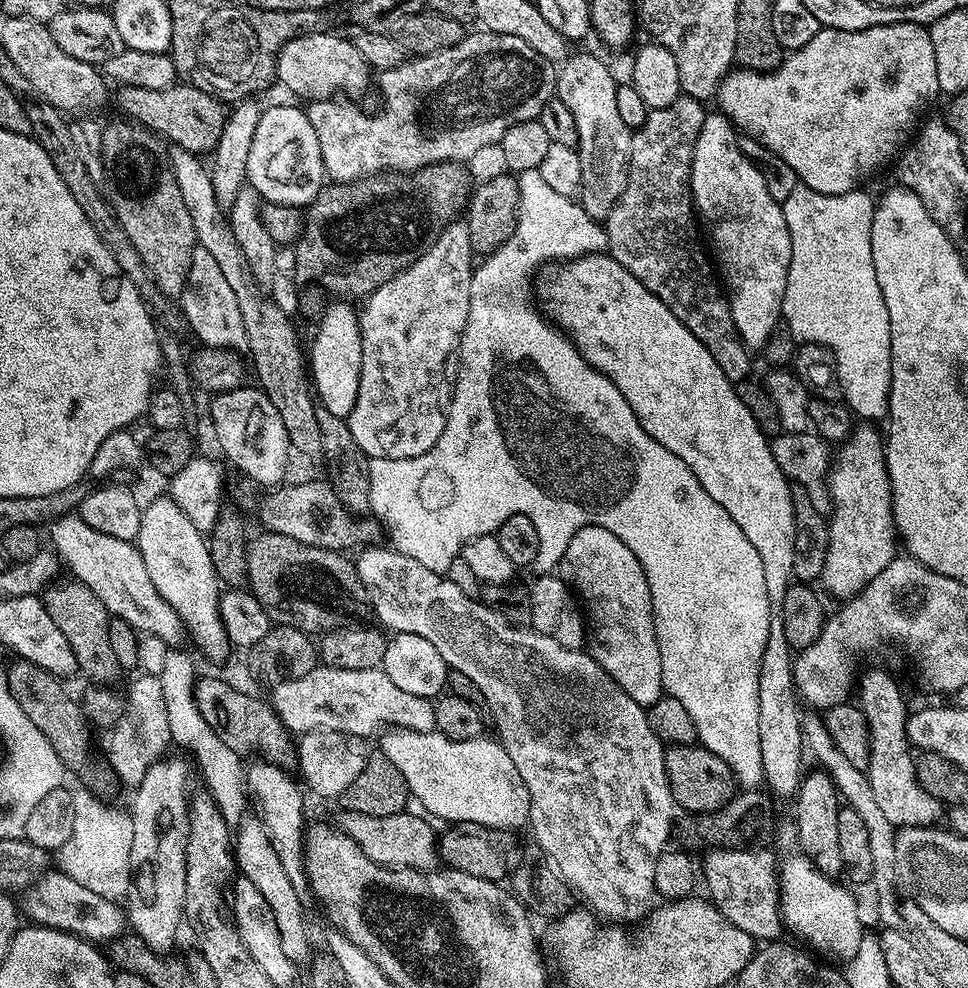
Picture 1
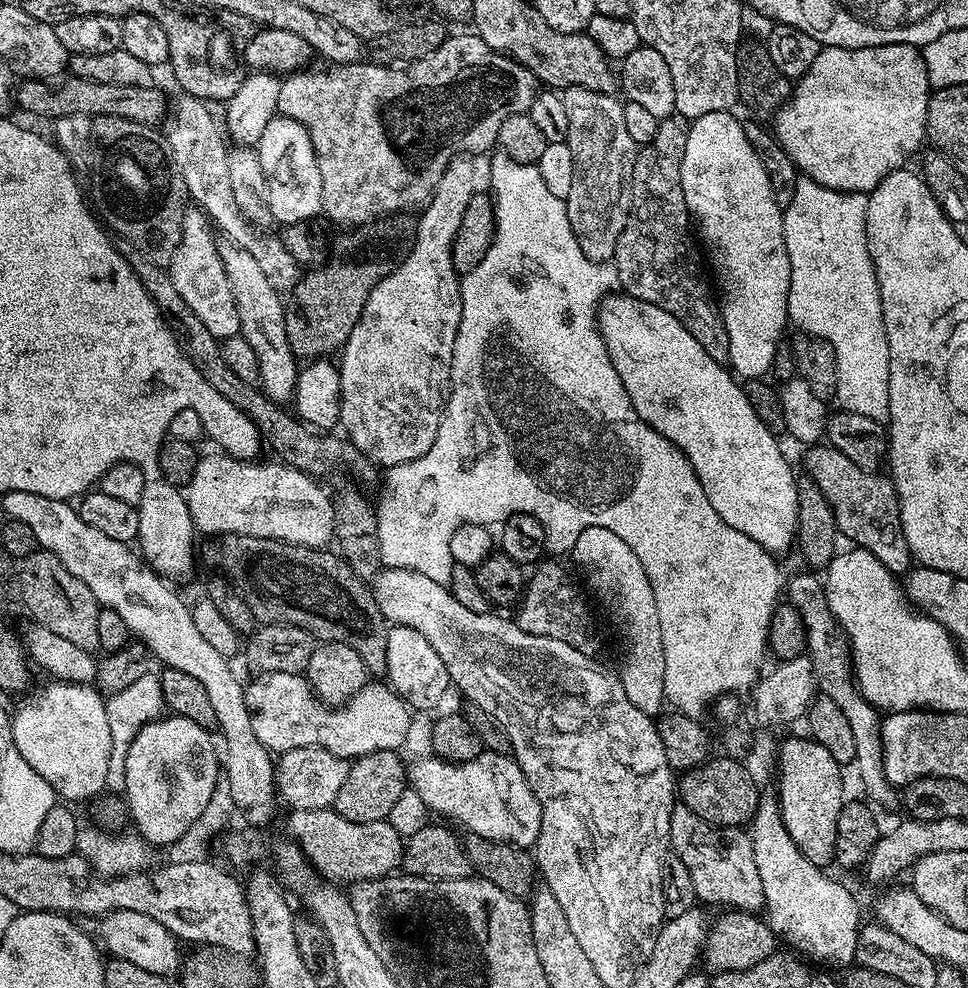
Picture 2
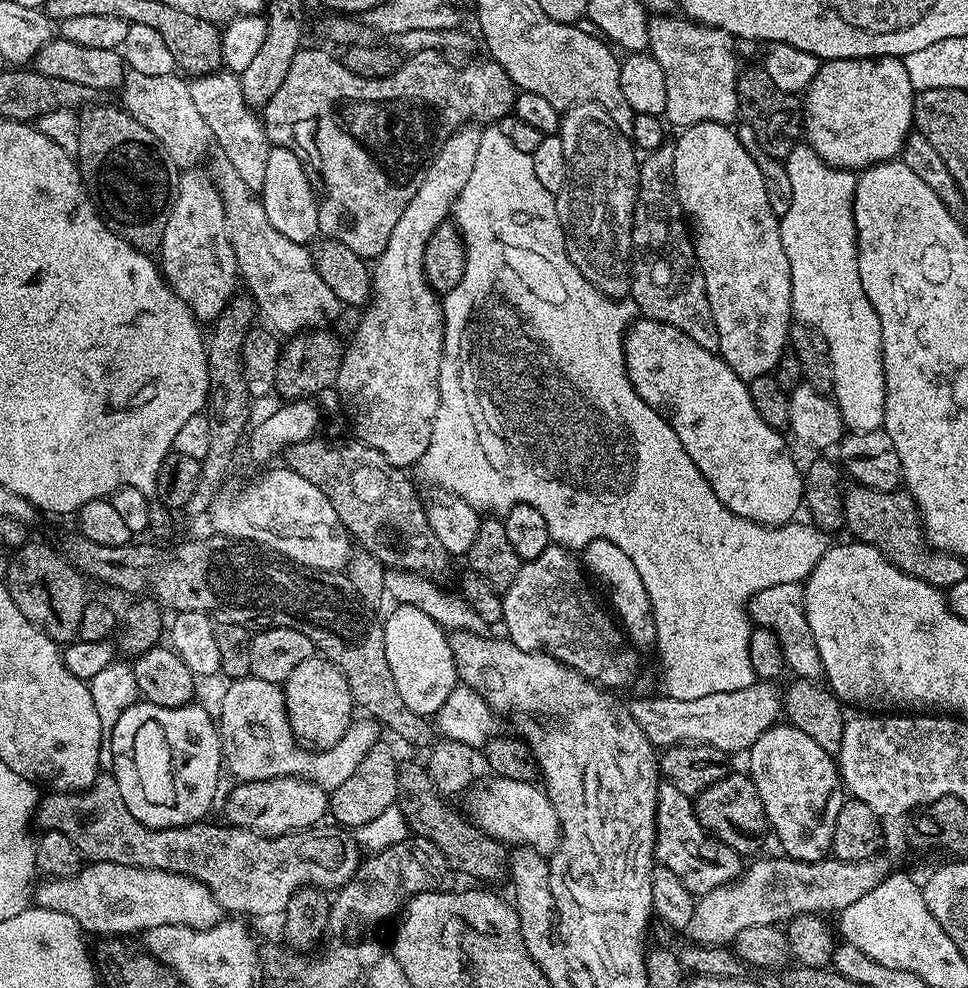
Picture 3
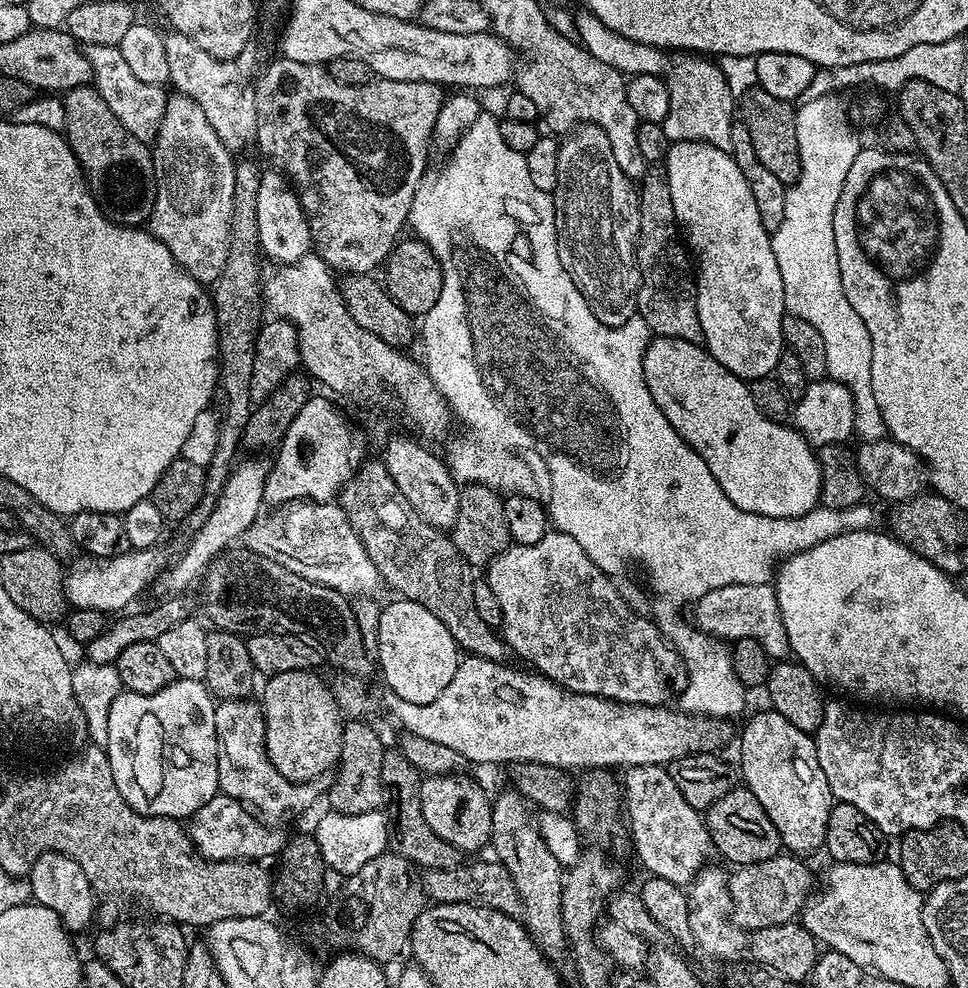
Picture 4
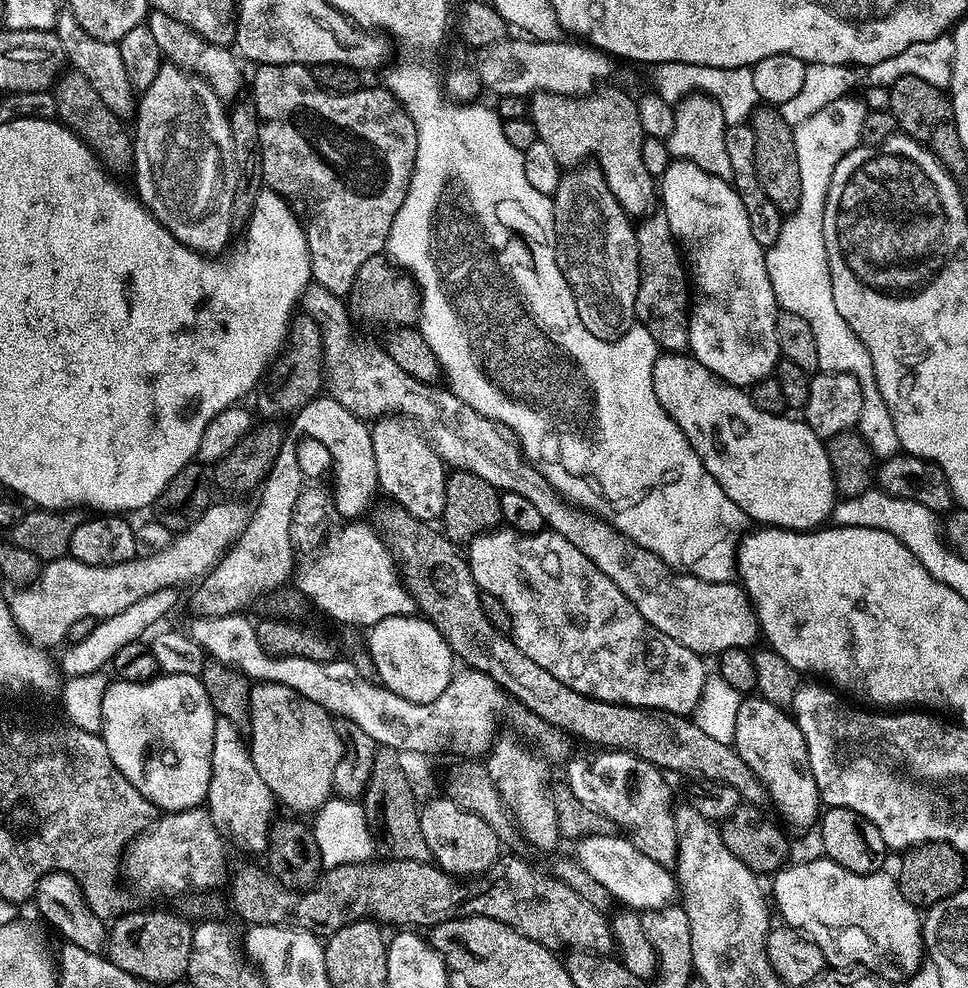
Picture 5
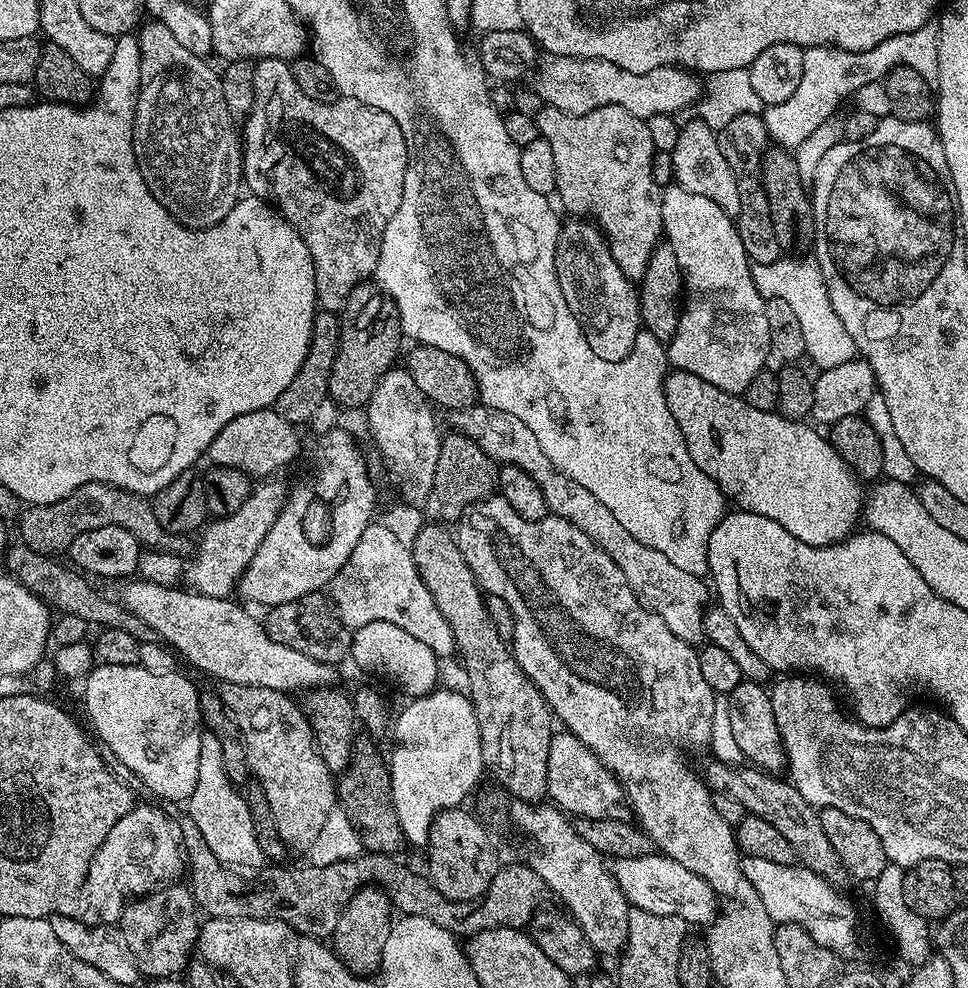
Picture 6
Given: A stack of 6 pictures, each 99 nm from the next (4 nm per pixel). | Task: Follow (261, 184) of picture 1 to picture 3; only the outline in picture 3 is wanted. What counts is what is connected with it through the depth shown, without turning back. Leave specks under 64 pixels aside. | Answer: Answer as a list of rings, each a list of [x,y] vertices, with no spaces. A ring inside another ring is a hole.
[[[269,147],[262,199],[266,218],[270,218],[270,226],[274,226],[278,234],[286,234],[290,242],[305,246],[311,245],[317,239],[320,231],[318,196],[303,159],[293,149]]]

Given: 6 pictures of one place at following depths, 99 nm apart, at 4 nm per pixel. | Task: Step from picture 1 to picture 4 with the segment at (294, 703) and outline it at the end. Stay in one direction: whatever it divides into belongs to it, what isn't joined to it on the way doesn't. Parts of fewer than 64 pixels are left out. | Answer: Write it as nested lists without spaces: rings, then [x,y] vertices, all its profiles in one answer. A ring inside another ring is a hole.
[[[251,699],[225,700],[216,704],[214,726],[218,742],[218,778],[220,792],[250,806],[261,821],[280,826],[291,812],[300,812],[316,800],[316,784],[286,779],[268,761],[264,748],[264,713]]]

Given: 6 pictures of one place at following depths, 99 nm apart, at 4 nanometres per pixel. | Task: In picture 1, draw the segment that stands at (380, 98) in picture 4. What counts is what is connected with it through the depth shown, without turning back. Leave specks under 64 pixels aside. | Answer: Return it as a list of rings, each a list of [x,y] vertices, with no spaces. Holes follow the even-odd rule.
[[[479,30],[473,34],[466,34],[462,38],[462,42],[458,42],[458,46],[450,46],[450,50],[438,50],[429,56],[418,56],[415,58],[405,59],[403,64],[394,66],[393,68],[385,68],[379,73],[380,76],[380,96],[384,99],[384,109],[376,112],[371,116],[368,112],[363,112],[359,108],[359,103],[349,102],[344,98],[333,98],[330,100],[314,100],[307,105],[306,111],[310,118],[310,126],[314,126],[314,134],[318,134],[318,146],[322,150],[322,162],[324,170],[329,181],[337,184],[347,185],[353,180],[362,180],[365,176],[379,176],[381,174],[407,174],[410,172],[418,172],[422,168],[428,168],[432,164],[450,164],[453,162],[468,162],[475,152],[480,152],[483,148],[499,145],[502,134],[506,134],[506,130],[510,126],[514,126],[518,122],[526,122],[539,117],[542,106],[546,106],[546,102],[553,99],[556,90],[556,72],[553,65],[547,60],[543,60],[534,49],[526,46],[526,42],[522,42],[513,36],[506,34],[498,34],[497,32],[489,32],[487,30]]]

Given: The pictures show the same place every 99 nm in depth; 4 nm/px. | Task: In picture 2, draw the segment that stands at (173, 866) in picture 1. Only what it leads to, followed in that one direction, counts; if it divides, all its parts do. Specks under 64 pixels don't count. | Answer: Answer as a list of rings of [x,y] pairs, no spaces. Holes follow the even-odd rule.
[[[168,714],[163,718],[149,722],[144,728],[140,729],[140,732],[136,735],[136,739],[130,742],[125,760],[125,790],[123,792],[123,795],[128,798],[128,810],[126,806],[126,812],[132,815],[132,820],[136,823],[133,824],[135,831],[139,832],[141,837],[143,837],[149,845],[162,844],[162,846],[169,846],[176,839],[181,838],[182,834],[186,834],[186,830],[190,829],[190,826],[193,826],[194,822],[197,822],[198,816],[202,814],[202,810],[204,810],[206,804],[210,802],[217,781],[220,780],[222,776],[222,764],[218,759],[217,745],[216,748],[212,745],[212,735],[213,733],[209,731],[209,729],[198,726],[198,722],[190,722],[190,718],[182,718],[175,714]]]

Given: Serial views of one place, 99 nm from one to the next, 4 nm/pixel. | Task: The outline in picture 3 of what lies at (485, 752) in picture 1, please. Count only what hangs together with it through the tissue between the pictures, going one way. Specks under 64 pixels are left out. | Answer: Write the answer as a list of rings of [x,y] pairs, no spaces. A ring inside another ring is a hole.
[[[496,776],[492,781],[489,788],[477,787],[467,797],[473,823],[500,843],[529,846],[545,856],[555,853],[560,845],[561,824],[543,787],[533,781],[515,781],[514,778],[502,776]]]

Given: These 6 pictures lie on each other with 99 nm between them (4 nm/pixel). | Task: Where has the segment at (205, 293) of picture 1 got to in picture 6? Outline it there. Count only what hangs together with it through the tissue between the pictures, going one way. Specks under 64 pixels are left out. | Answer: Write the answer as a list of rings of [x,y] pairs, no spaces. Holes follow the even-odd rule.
[[[155,22],[146,24],[138,32],[140,93],[136,99],[136,113],[132,123],[138,170],[150,194],[154,194],[154,198],[158,198],[158,202],[162,202],[162,206],[166,206],[166,210],[178,222],[187,228],[218,226],[227,220],[230,213],[236,211],[244,178],[242,140],[228,112],[226,98],[222,98],[220,72],[212,69],[205,57],[190,54],[190,50],[186,50],[186,46],[182,46],[182,42],[178,42],[178,38],[166,30],[166,26]]]

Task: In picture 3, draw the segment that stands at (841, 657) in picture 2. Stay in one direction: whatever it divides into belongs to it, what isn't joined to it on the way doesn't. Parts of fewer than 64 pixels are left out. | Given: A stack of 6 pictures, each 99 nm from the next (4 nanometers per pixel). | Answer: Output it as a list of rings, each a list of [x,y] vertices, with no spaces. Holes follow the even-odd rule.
[[[786,582],[778,586],[770,586],[748,601],[748,615],[759,627],[771,628],[776,640],[782,646],[784,662],[793,677],[802,680],[819,681],[824,674],[824,667],[818,658],[818,646],[814,646],[814,638],[810,634],[810,626],[804,613],[804,586]]]

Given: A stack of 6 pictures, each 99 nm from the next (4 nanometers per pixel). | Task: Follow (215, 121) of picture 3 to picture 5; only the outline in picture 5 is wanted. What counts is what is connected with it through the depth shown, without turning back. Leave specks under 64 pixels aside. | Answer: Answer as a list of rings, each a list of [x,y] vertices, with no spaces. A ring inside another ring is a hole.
[[[155,10],[149,11],[146,27],[150,30],[150,34],[154,34],[154,42],[158,42],[161,57],[167,58],[171,63],[177,64],[179,68],[185,68],[186,71],[203,78],[220,95],[222,101],[232,102],[241,95],[241,93],[239,94],[240,83],[243,80],[245,83],[246,76],[240,73],[241,61],[234,55],[231,47],[210,42],[194,30],[190,30],[190,26],[170,18],[170,14]]]

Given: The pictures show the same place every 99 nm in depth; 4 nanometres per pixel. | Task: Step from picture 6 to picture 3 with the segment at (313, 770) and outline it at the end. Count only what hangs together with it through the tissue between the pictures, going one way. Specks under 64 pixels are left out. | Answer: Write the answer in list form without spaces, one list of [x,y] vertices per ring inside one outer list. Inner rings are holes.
[[[314,654],[290,673],[290,678],[284,681],[282,687],[293,737],[297,741],[305,740],[306,743],[313,744],[308,746],[316,750],[336,747],[336,743],[344,737],[346,729],[354,723],[350,686],[342,670],[338,670],[338,666],[334,666],[334,662],[324,656]]]

